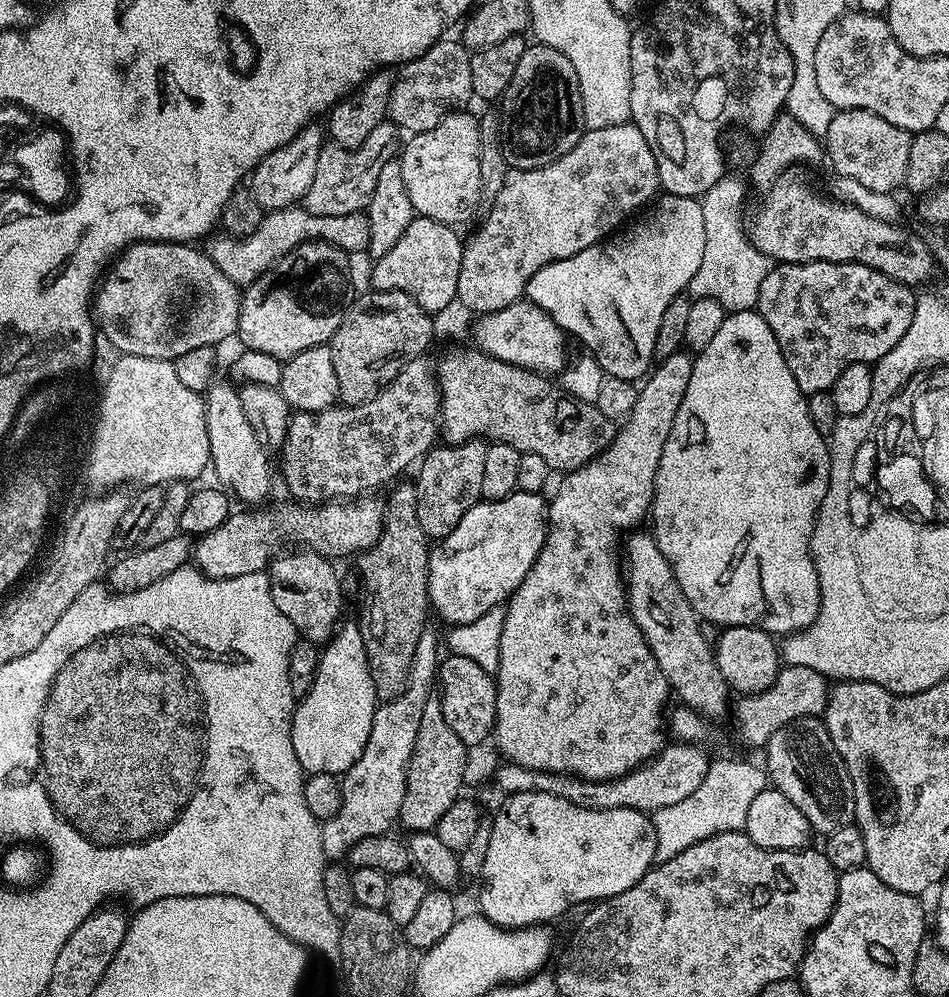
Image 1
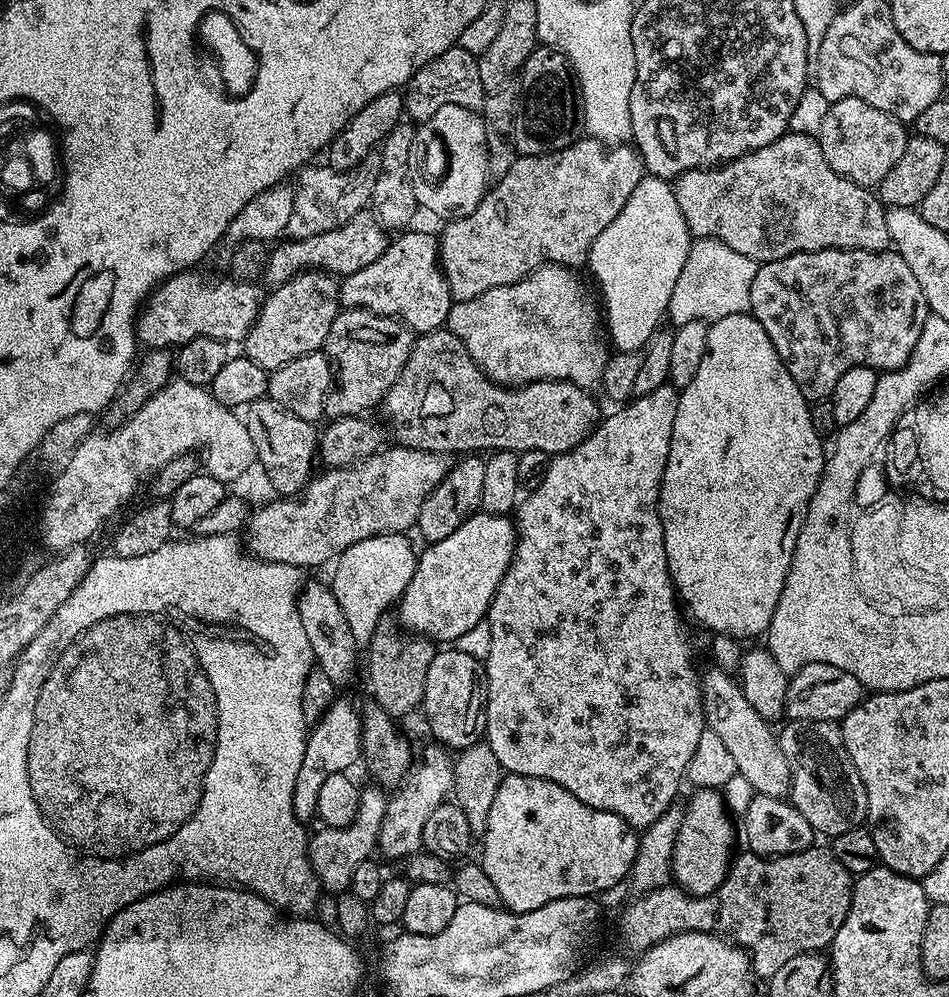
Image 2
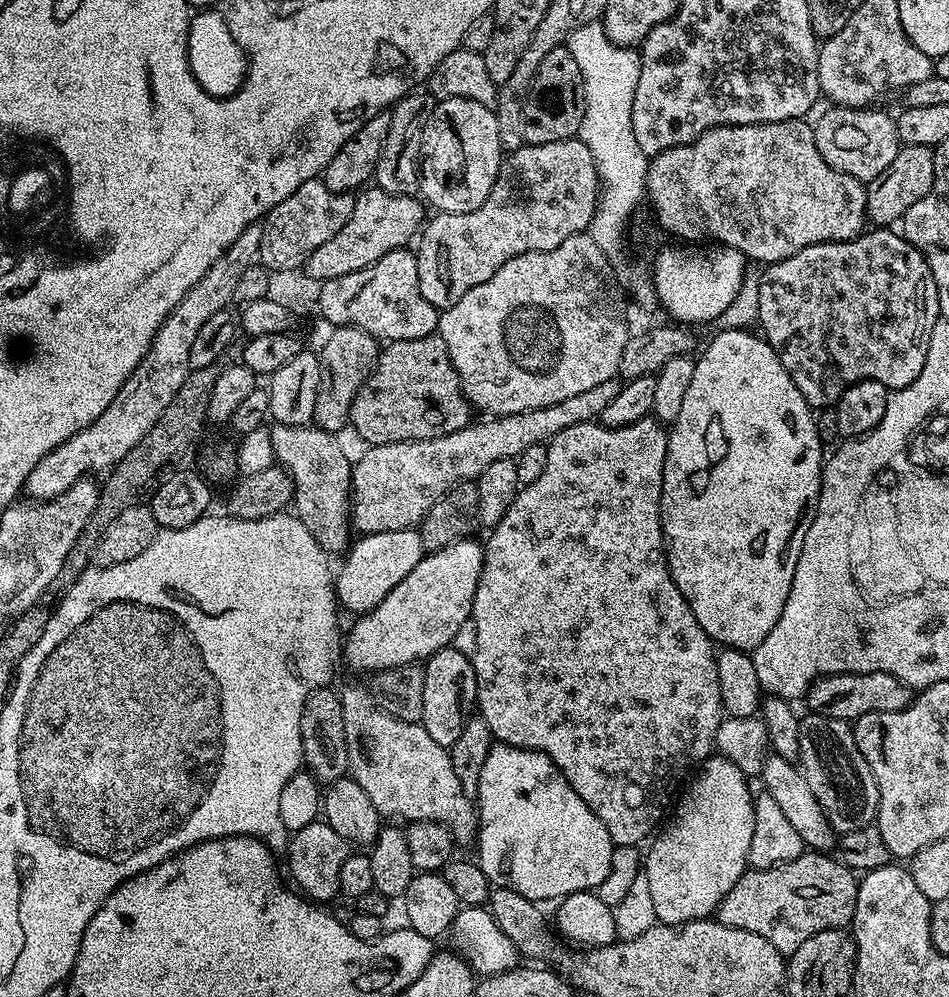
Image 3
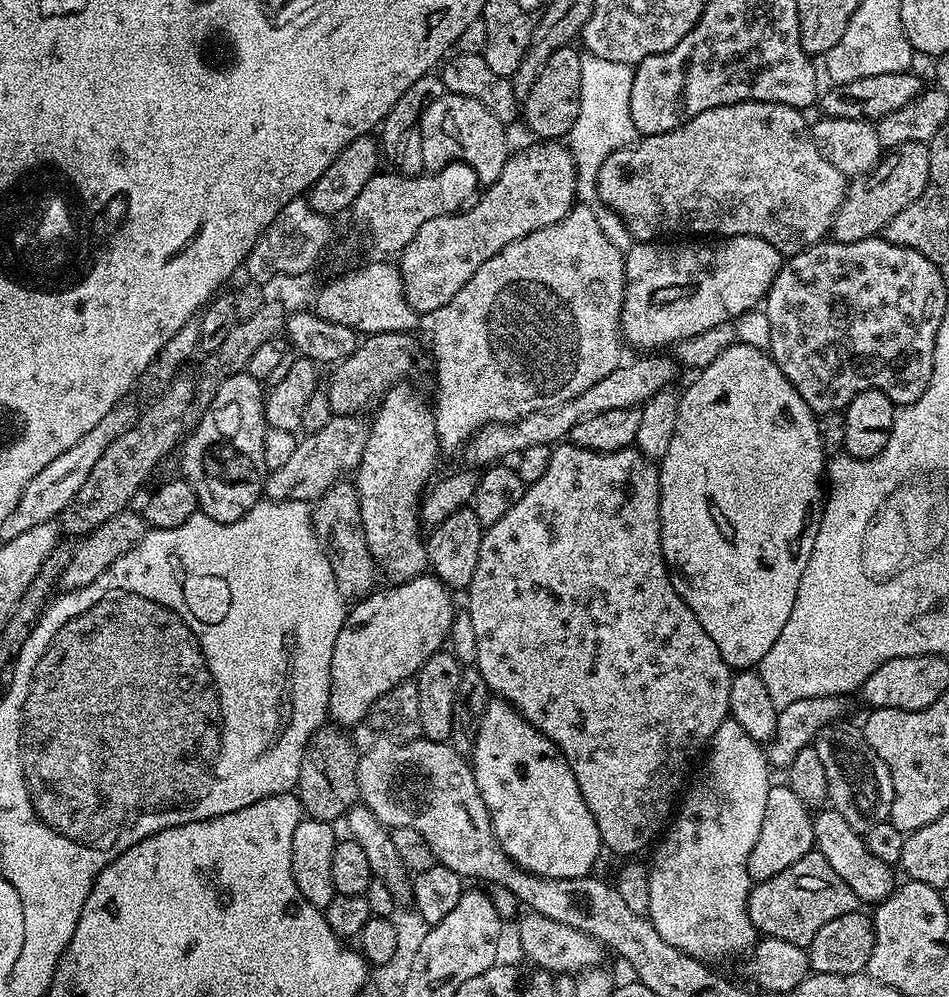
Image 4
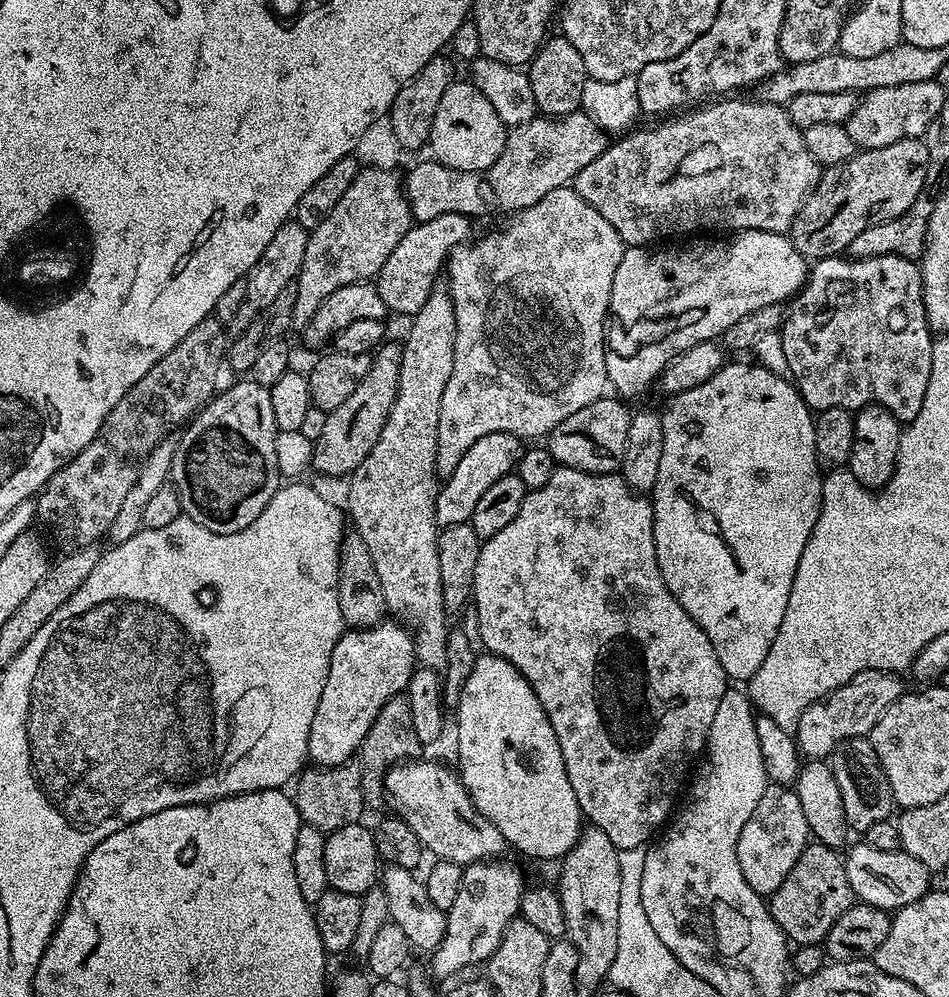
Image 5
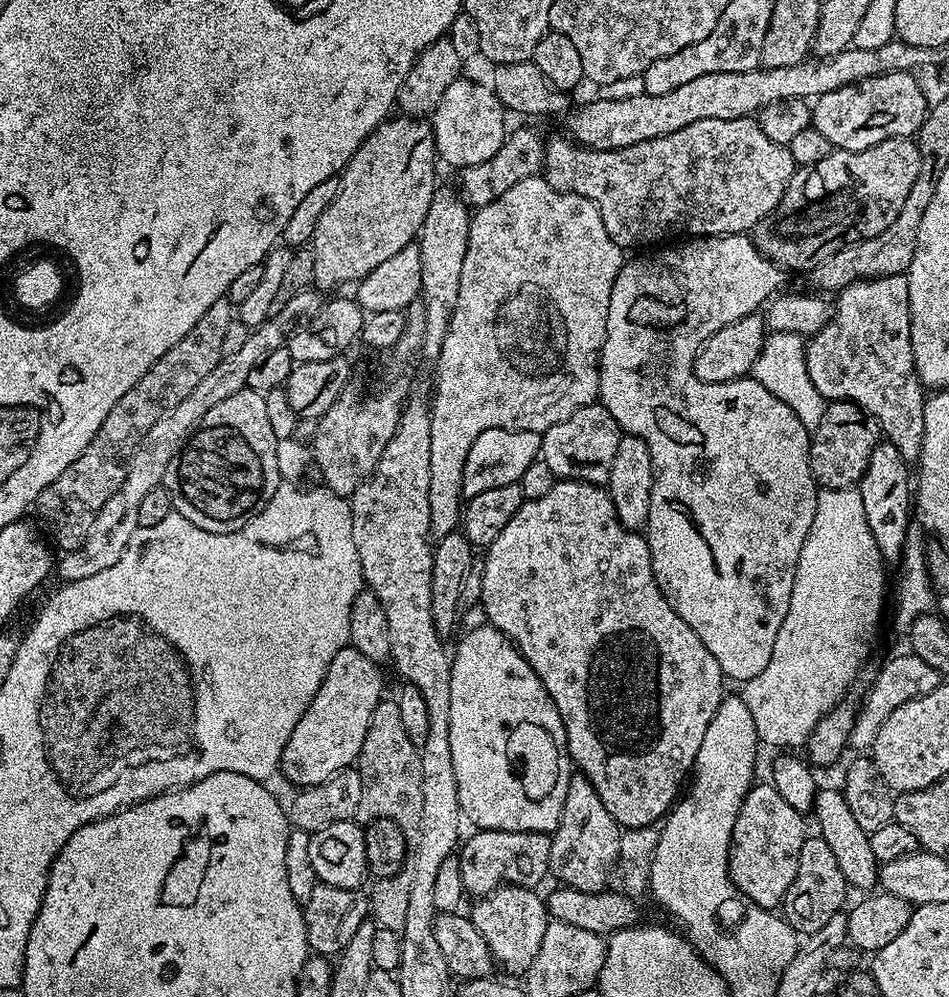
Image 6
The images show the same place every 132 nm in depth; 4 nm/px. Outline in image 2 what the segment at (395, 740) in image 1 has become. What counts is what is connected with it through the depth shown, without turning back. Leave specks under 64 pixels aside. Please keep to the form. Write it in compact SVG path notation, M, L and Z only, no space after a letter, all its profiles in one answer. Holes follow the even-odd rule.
M380 786L364 788L360 793L360 808L356 812L354 822L345 828L321 827L320 832L312 832L308 841L308 857L310 866L318 878L321 889L325 893L339 894L350 889L350 877L360 863L373 859L377 851L378 830L382 830L382 818L388 809L388 796Z

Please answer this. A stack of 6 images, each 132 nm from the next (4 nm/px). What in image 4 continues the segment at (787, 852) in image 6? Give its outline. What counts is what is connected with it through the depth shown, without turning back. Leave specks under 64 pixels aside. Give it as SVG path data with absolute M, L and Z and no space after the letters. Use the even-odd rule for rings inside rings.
M786 786L769 787L762 830L758 830L758 842L754 842L754 846L750 850L748 876L753 882L774 878L774 874L782 874L782 870L786 870L786 866L794 866L794 862L798 862L807 852L813 851L815 843L809 805L804 804L802 798L798 798L798 794L794 794L794 790L790 790Z

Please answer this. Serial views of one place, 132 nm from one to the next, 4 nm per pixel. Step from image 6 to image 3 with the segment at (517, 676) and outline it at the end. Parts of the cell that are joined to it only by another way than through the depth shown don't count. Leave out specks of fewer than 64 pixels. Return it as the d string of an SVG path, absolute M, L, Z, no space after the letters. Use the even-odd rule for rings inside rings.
M493 743L486 755L486 762L482 765L480 781L474 796L478 801L478 844L480 840L478 863L486 874L489 885L497 888L509 888L535 902L543 902L542 900L556 902L575 892L591 892L599 889L599 884L607 882L608 875L612 872L612 851L614 851L610 834L602 826L602 822L596 817L594 810L590 810L586 806L586 802L582 802L582 798L578 798L574 786L570 786L570 782L566 782L566 778L560 773L560 768L546 754L532 752L529 748L515 748L509 744Z

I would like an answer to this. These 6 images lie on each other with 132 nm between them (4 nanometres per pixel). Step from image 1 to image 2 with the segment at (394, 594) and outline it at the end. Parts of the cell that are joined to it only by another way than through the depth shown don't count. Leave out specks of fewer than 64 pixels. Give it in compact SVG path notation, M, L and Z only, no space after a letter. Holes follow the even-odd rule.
M384 618L377 626L377 630L366 647L368 653L368 688L372 691L371 699L380 707L386 715L393 719L401 719L410 712L416 711L423 705L425 696L426 670L433 658L436 657L437 647L428 637L419 637L406 633L403 627L395 620Z

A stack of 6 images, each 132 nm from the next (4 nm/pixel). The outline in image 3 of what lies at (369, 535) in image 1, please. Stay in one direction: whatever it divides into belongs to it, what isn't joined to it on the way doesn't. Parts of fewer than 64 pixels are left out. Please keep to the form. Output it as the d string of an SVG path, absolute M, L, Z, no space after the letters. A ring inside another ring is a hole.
M613 378L586 390L582 394L574 394L574 398L565 398L562 402L554 402L545 408L535 408L525 412L515 412L509 416L492 416L480 418L477 422L469 422L462 430L454 430L454 434L442 434L442 438L429 440L403 440L397 444L373 444L365 447L364 453L352 466L352 526L357 533L367 534L382 531L406 531L415 529L424 520L424 515L448 491L464 480L475 481L476 477L495 460L511 460L526 446L542 444L552 439L566 426L578 426L595 421L602 414L603 408L620 393L621 381Z

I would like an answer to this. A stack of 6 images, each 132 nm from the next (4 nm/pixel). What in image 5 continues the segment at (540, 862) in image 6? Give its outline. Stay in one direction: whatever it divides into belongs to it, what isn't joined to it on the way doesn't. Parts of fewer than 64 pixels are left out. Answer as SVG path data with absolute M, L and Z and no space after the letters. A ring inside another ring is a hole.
M504 858L480 860L477 864L469 864L464 868L458 899L446 914L446 934L440 945L430 953L431 975L437 981L444 980L471 964L483 965L487 962L494 950L498 950L506 926L517 919L526 881L523 874L506 861Z

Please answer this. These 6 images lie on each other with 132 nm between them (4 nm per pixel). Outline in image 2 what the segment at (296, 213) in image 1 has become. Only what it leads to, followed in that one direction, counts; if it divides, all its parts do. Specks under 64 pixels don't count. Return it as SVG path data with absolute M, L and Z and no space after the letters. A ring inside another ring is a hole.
M365 210L354 214L354 218L350 218L350 222L346 222L326 234L314 234L314 238L302 238L301 240L288 238L277 243L269 251L268 265L262 280L268 286L285 284L287 280L305 270L330 272L337 278L343 278L354 274L354 270L358 270L362 266L370 266L370 262L375 262L377 258L382 258L389 243L389 233L381 227L371 211Z

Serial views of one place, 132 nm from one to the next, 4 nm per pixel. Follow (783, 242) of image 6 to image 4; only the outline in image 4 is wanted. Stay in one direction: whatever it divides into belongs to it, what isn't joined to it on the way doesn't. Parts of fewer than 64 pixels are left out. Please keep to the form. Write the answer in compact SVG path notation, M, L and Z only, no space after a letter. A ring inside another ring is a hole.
M903 144L891 149L880 163L864 175L855 177L847 185L844 201L838 206L836 217L832 219L831 239L838 242L858 242L871 236L883 233L884 227L894 218L894 214L902 214L910 202L914 202L926 190L930 174L930 154L927 144Z

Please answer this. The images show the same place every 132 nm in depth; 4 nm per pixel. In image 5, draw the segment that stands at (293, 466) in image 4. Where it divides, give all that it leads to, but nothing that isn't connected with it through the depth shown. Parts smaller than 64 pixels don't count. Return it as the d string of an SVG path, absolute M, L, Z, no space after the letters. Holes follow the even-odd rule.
M389 341L380 345L372 356L370 370L366 378L354 386L354 394L342 402L334 411L328 413L326 427L322 435L312 445L312 468L324 476L347 477L374 450L374 442L394 410L394 399L397 398L399 375L401 374L401 350L403 345Z

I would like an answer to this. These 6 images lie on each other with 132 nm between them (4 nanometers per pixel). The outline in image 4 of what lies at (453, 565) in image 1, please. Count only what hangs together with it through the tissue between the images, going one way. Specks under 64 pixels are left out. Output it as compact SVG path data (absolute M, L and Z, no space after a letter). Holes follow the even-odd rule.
M435 574L415 576L412 580L393 583L393 588L381 587L347 609L342 630L334 642L334 658L330 658L330 690L332 702L330 716L337 725L365 723L374 702L382 692L393 690L404 681L411 681L430 654L445 647L457 605L452 605L453 593Z

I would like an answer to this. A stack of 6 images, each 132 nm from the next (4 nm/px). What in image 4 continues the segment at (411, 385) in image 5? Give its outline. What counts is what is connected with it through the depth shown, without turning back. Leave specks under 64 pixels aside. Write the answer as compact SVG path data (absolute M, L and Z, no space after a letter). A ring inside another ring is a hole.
M411 383L395 384L379 401L375 409L376 417L371 417L366 438L366 450L362 450L360 464L354 473L354 483L358 490L358 502L362 510L362 526L366 526L366 542L370 546L370 554L379 567L397 581L412 580L415 576L425 575L429 567L428 550L425 537L422 535L420 510L422 497L429 487L428 479L436 468L436 459L442 456L438 442L436 417L433 409L424 405L424 400L411 388Z

